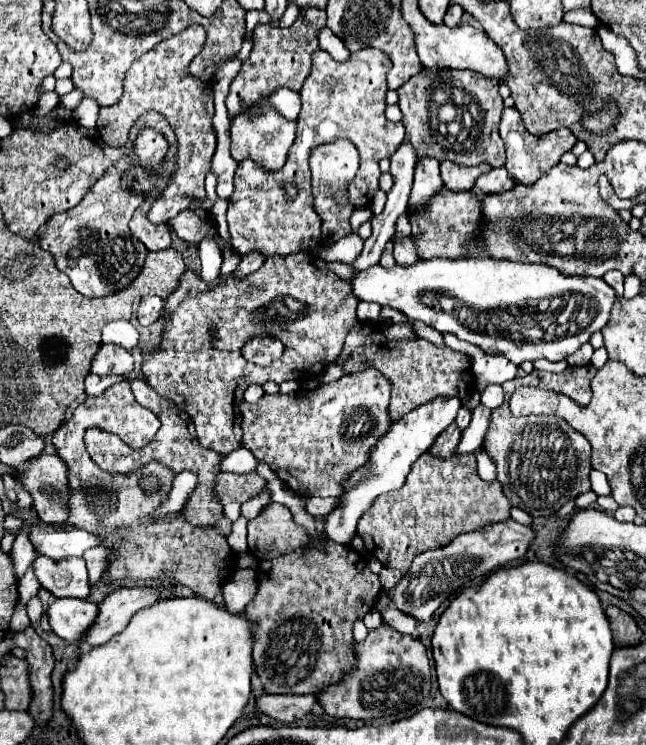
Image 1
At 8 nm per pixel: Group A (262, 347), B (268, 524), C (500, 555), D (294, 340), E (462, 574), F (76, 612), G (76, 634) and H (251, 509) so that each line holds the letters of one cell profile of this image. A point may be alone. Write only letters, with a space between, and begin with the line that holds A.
A
B
C E
D
F G
H

